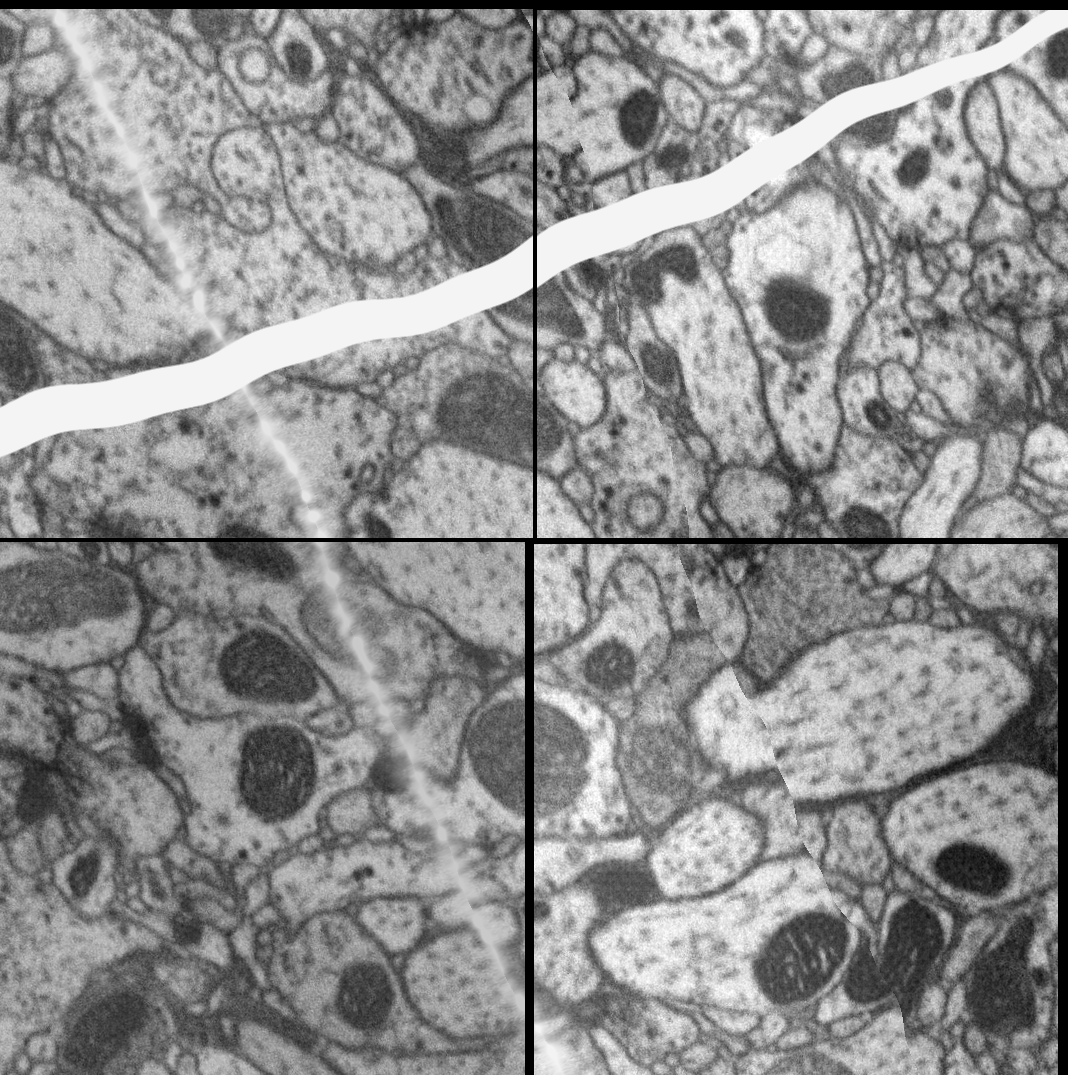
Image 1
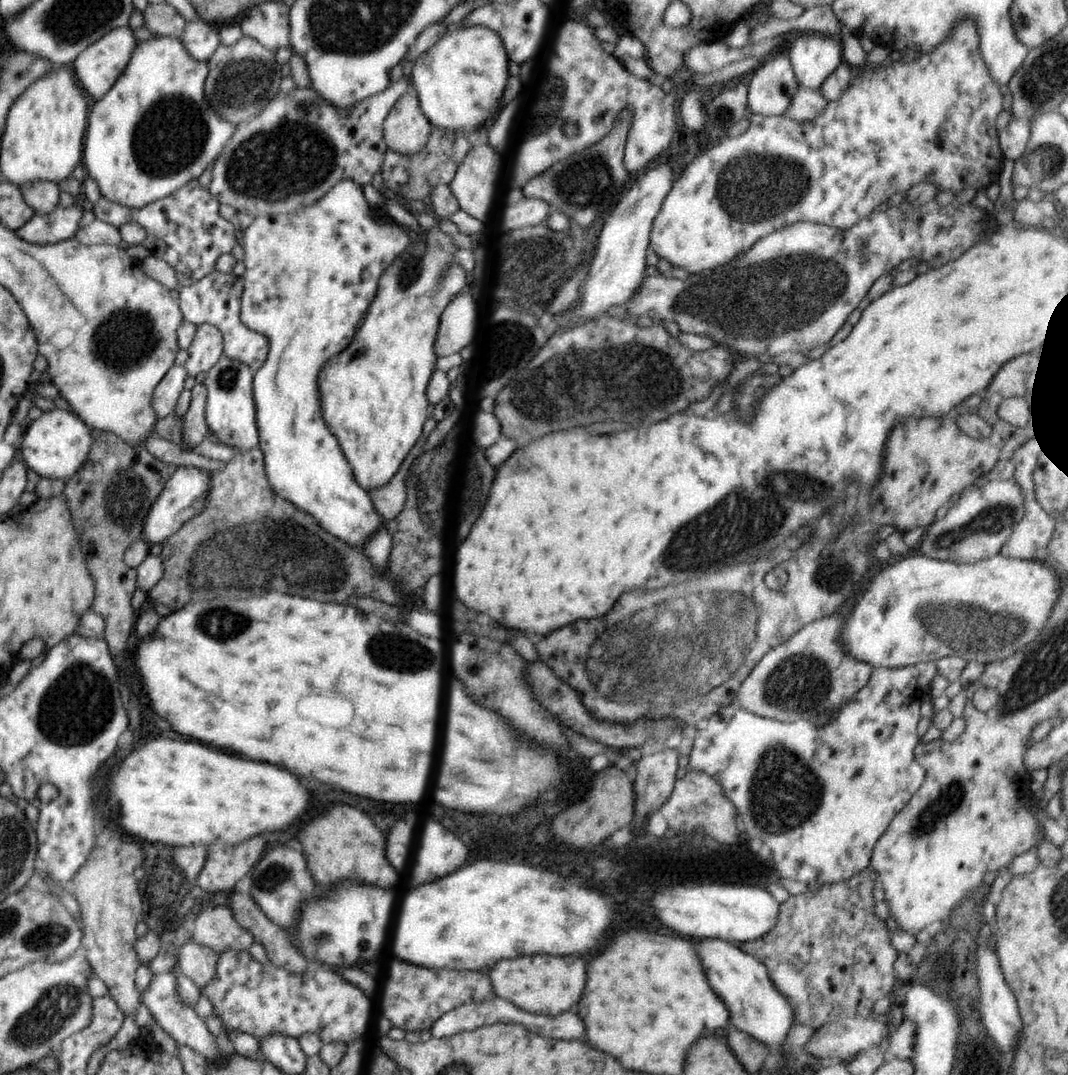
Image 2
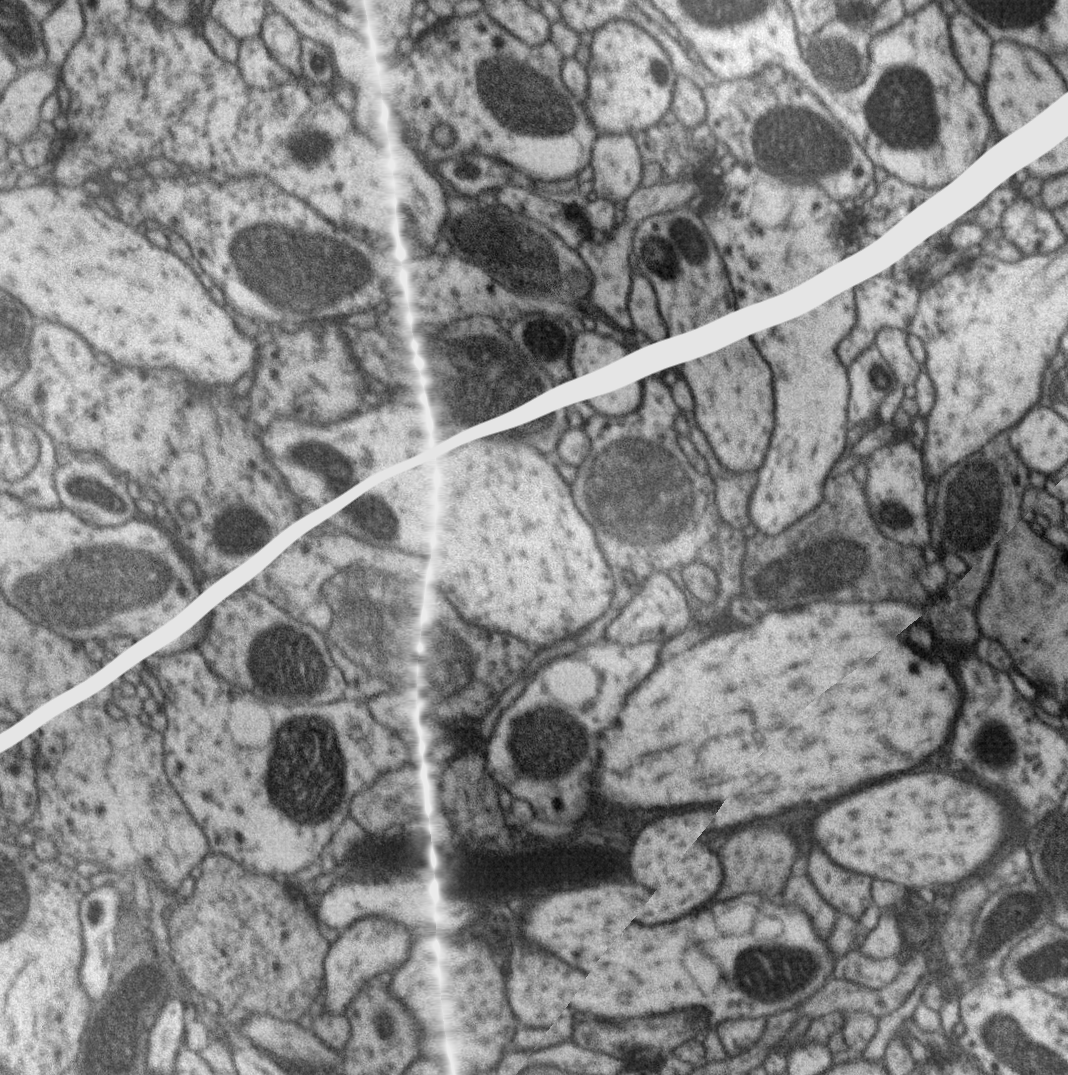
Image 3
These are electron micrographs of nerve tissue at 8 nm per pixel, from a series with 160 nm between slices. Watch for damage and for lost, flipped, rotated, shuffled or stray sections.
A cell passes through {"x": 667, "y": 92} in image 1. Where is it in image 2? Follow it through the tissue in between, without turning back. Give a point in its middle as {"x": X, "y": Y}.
{"x": 407, "y": 130}

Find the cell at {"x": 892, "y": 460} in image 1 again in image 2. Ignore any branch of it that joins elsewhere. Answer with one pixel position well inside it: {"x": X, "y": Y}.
{"x": 184, "y": 497}

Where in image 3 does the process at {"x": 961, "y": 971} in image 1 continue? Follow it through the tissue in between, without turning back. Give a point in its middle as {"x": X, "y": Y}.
{"x": 836, "y": 995}

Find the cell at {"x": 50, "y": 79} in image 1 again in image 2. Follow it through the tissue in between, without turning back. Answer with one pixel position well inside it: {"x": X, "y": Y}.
{"x": 1057, "y": 154}

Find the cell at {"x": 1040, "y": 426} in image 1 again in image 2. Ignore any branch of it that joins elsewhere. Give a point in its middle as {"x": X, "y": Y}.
{"x": 55, "y": 446}

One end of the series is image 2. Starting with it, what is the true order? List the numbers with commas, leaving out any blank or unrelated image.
2, 3, 1

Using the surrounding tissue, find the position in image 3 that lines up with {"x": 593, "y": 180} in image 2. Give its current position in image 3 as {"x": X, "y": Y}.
{"x": 454, "y": 162}

